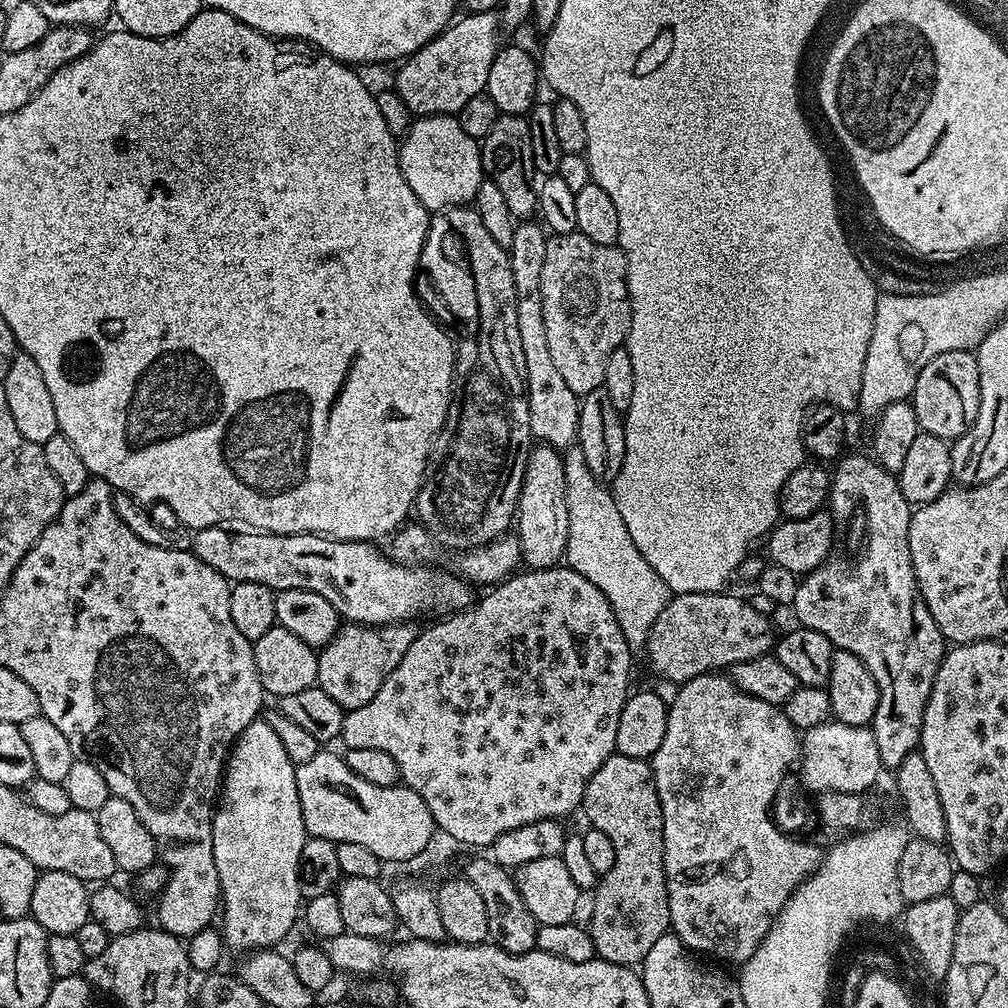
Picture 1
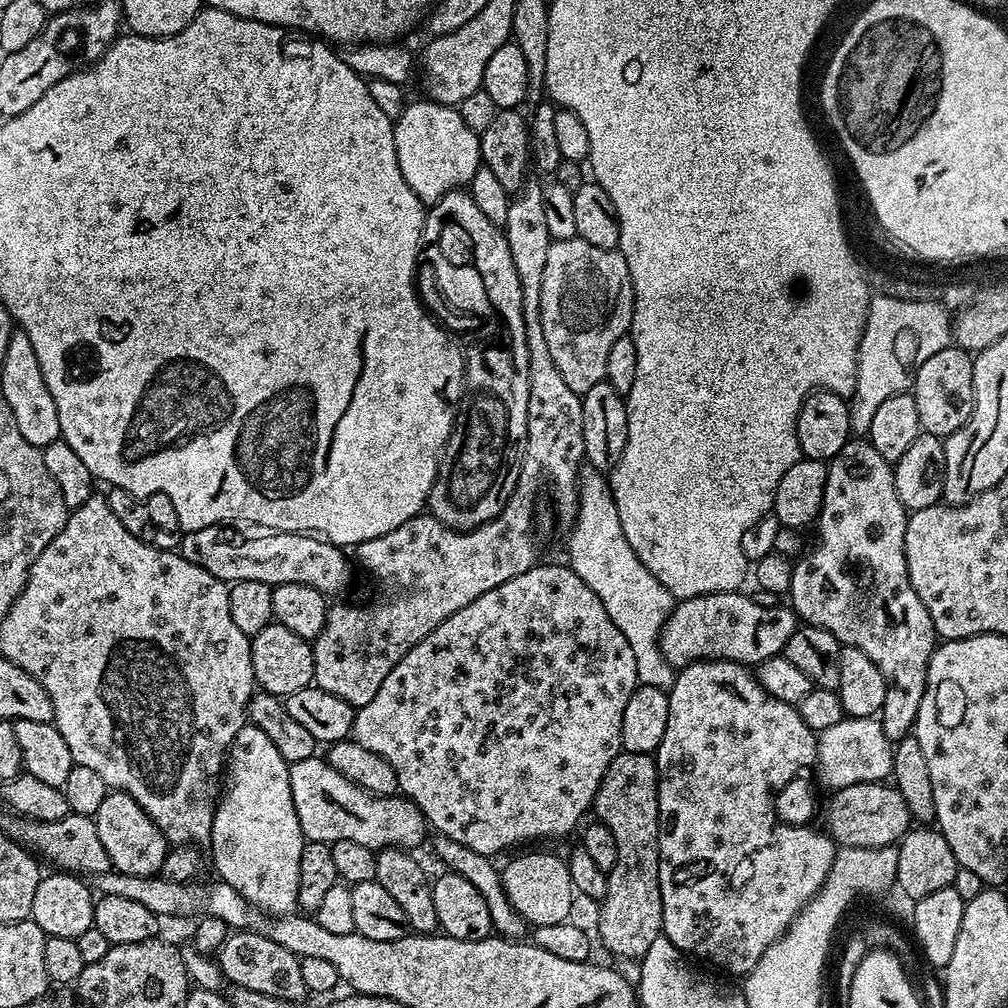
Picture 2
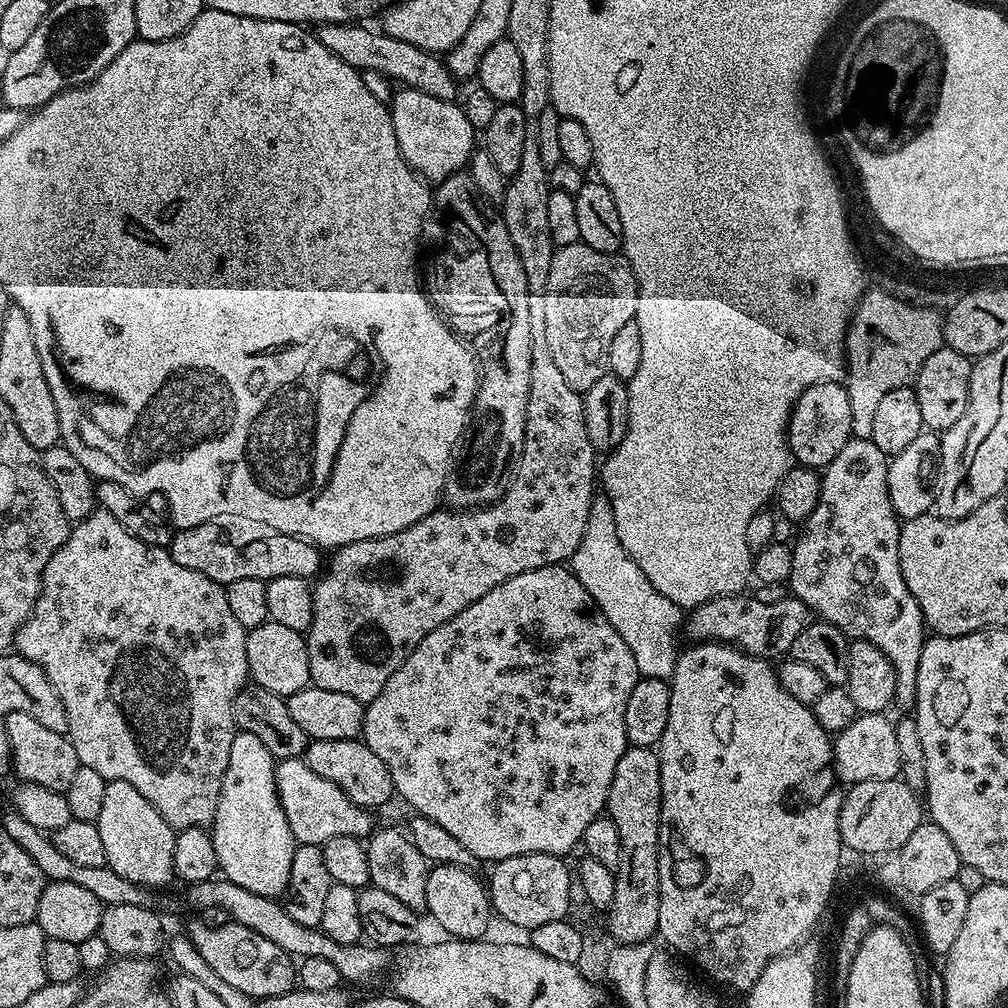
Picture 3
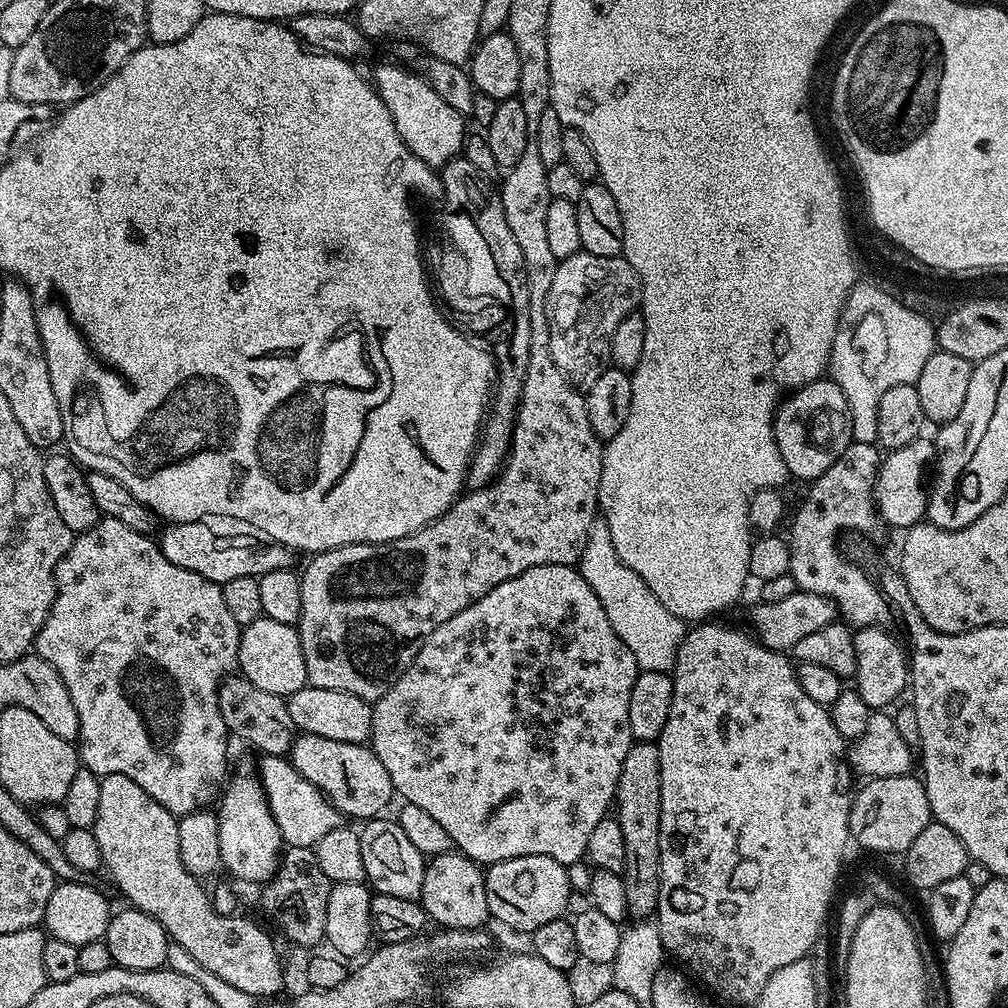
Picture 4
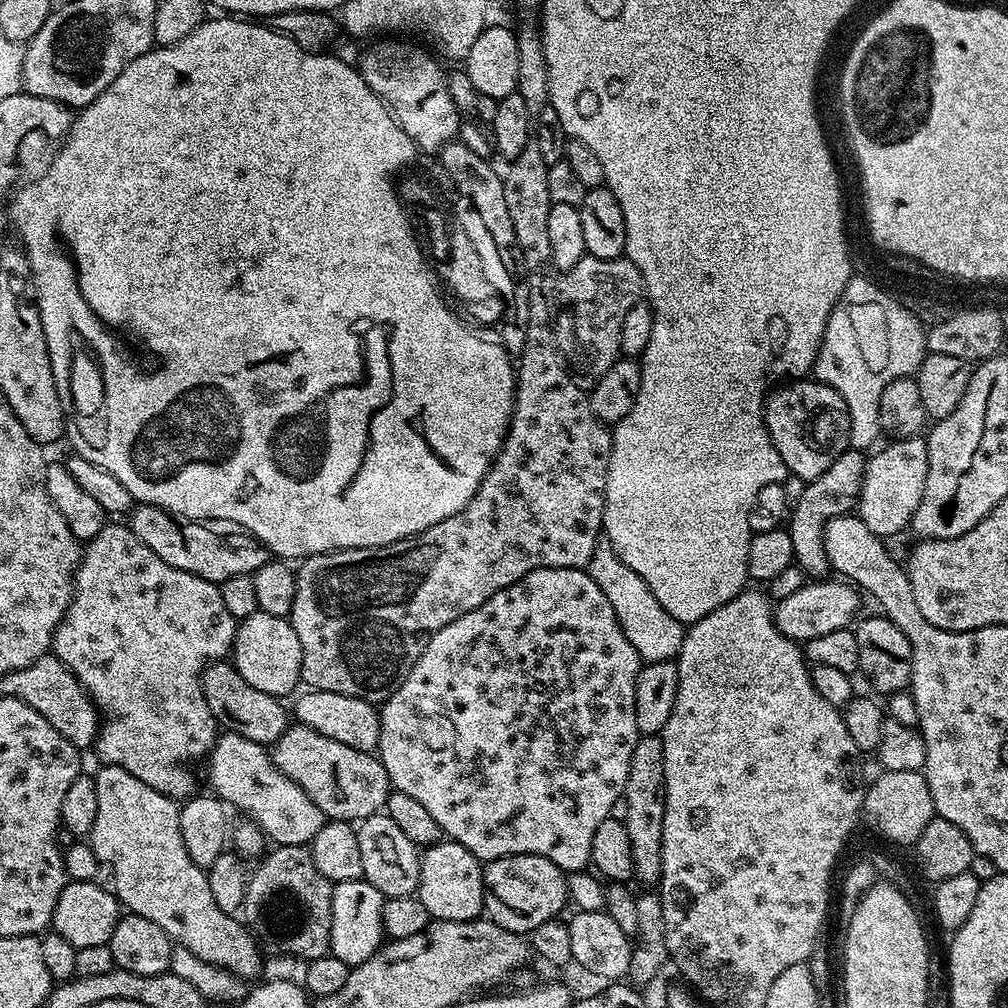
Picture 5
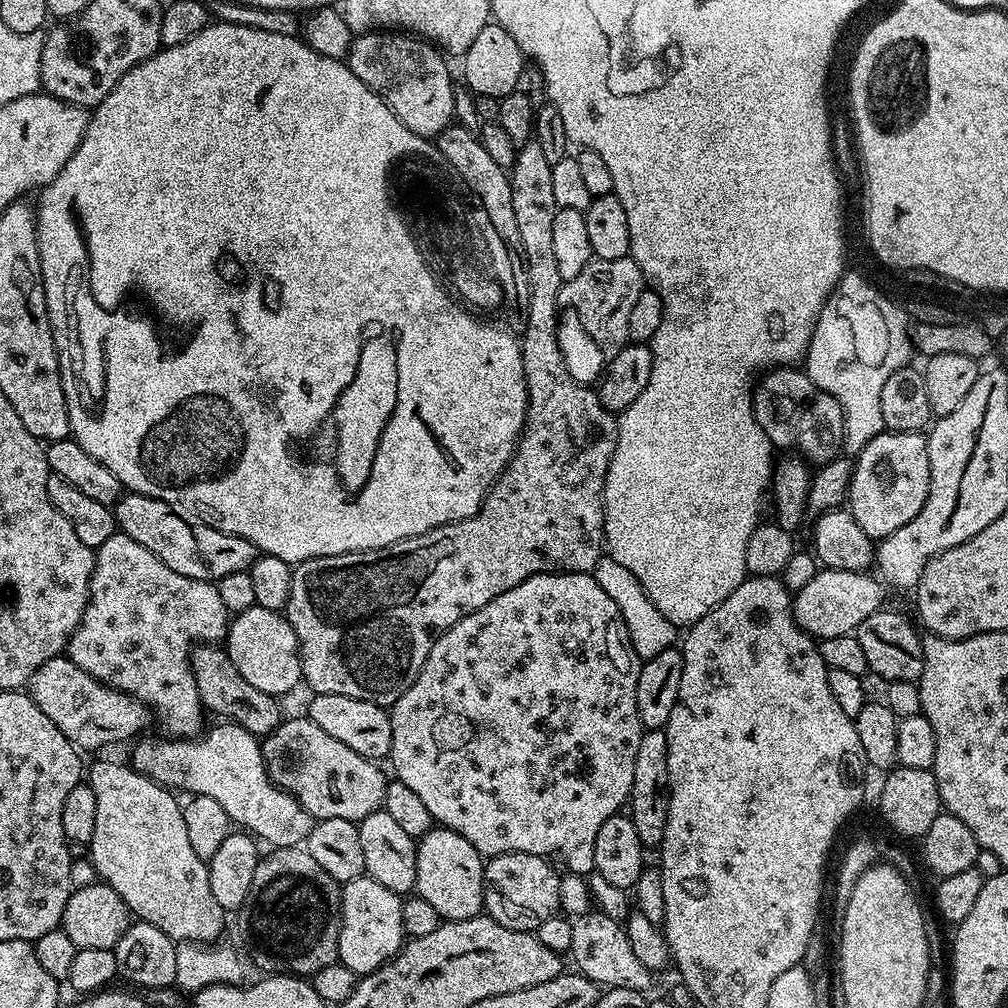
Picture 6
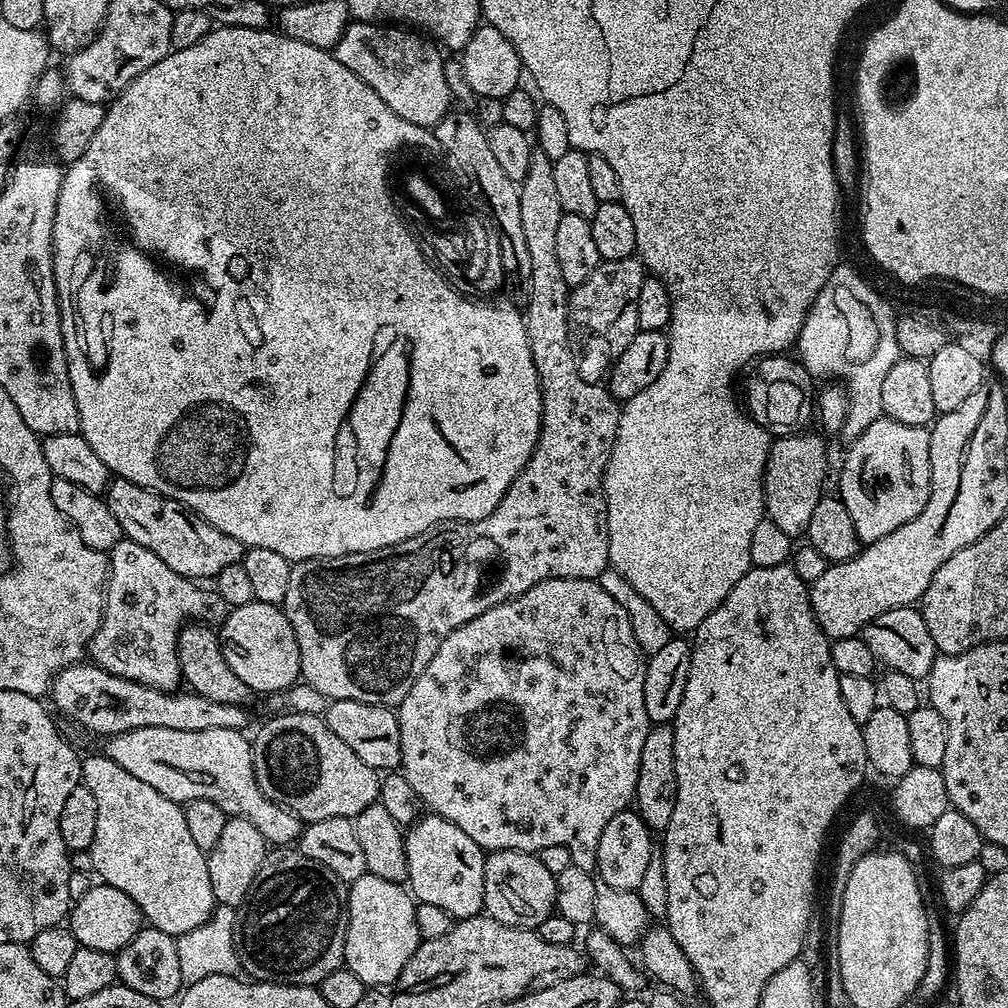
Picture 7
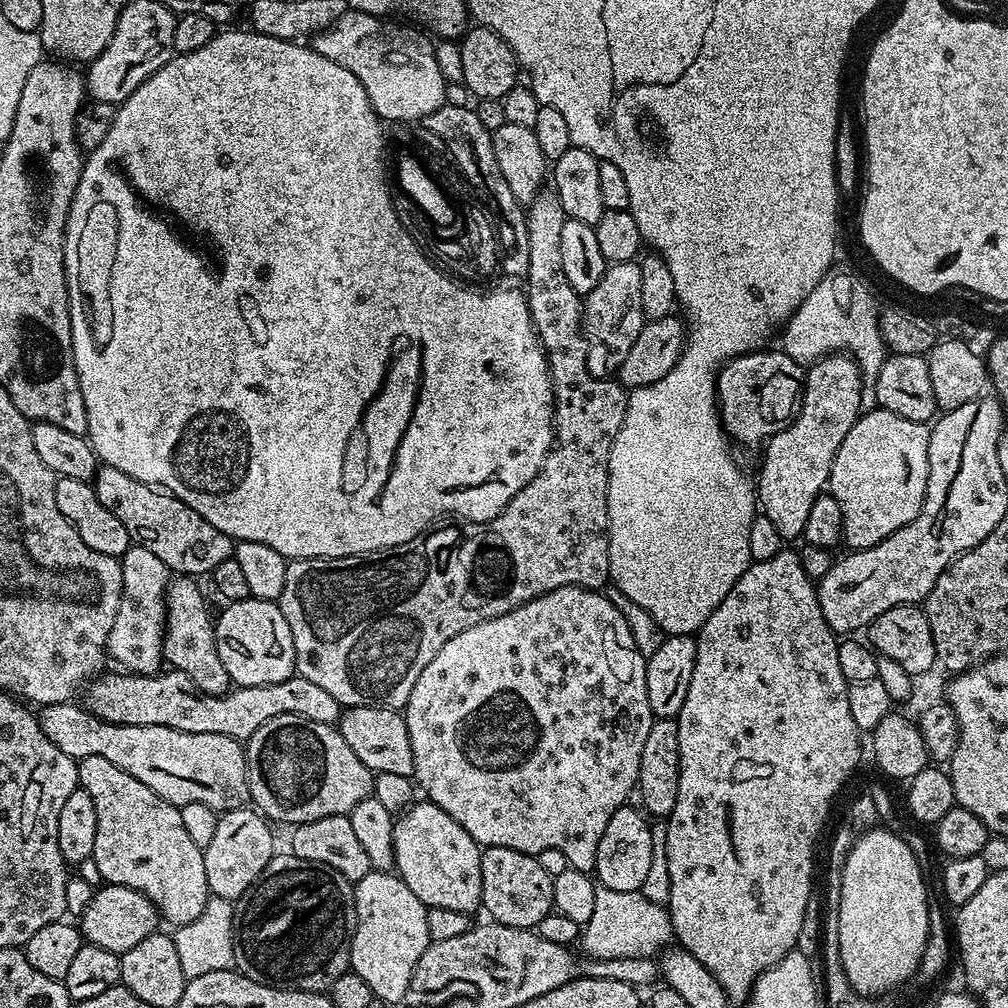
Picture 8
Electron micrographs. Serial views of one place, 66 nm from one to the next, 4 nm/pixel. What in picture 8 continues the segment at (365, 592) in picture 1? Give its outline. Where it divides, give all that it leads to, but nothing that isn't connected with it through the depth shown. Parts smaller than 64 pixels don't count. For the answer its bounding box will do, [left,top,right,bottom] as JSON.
[94,464,233,578]

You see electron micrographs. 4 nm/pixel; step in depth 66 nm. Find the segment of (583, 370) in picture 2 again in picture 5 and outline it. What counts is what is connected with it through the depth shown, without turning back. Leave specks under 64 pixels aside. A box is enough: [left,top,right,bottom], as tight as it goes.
[558,255,645,378]

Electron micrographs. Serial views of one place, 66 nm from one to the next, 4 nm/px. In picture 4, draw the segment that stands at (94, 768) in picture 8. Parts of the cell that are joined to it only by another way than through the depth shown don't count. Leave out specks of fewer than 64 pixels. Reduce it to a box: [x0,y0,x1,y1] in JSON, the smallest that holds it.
[92,774,284,998]

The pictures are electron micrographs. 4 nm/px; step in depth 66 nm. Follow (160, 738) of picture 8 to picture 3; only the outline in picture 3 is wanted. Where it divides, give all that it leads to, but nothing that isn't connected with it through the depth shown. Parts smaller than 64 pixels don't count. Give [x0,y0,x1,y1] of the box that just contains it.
[276,759,374,845]

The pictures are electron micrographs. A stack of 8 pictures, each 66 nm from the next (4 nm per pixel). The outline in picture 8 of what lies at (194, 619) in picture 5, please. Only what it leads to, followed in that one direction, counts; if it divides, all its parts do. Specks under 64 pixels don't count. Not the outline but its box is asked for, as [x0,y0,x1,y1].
[107,546,170,676]

